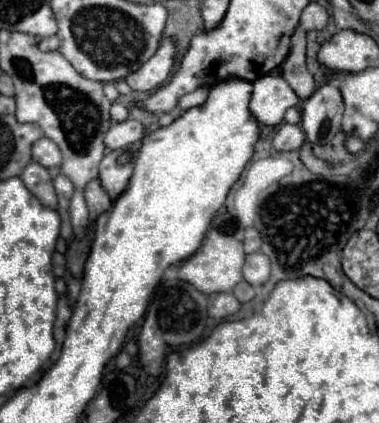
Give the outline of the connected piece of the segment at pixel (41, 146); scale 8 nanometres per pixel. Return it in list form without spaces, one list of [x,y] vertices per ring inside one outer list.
[[[41,138],[33,144],[33,162],[45,168],[57,168],[61,164],[61,150],[53,144],[53,140]]]

